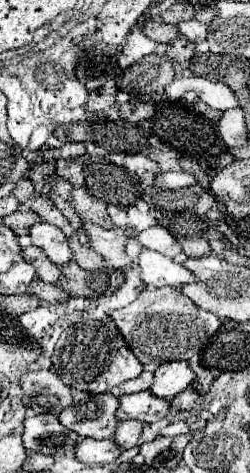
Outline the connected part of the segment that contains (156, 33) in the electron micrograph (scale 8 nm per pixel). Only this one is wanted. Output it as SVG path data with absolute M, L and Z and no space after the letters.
M146 21L144 27L142 27L142 31L144 31L150 39L154 39L156 43L170 43L170 41L174 41L176 37L180 37L178 27L168 25L168 23L160 23L160 21Z

